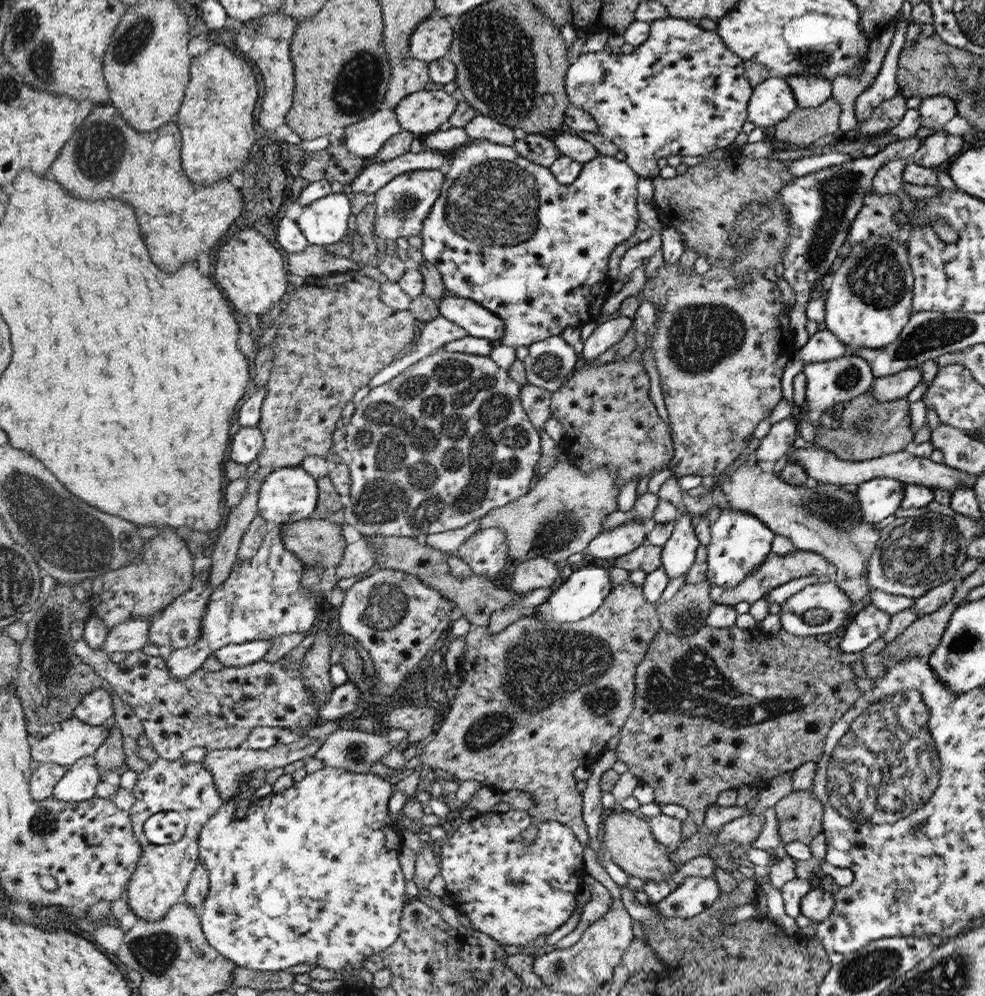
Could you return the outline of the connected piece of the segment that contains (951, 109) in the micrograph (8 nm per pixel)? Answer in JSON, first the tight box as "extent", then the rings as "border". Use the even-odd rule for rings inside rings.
{"extent":[921,95,957,131],"border":[[[944,95],[921,99],[921,126],[940,131],[942,127],[957,114],[957,108],[952,97]]]}

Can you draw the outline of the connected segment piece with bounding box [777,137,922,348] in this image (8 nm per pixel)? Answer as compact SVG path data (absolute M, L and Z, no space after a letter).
M912 137L900 142L892 142L882 148L876 155L849 160L844 164L837 164L811 172L806 176L795 177L779 193L779 199L789 212L789 223L792 229L789 234L789 246L785 247L783 259L783 277L796 291L796 302L791 312L790 324L799 348L809 340L806 331L808 317L806 307L812 300L813 286L818 280L829 276L832 266L839 260L843 252L842 246L848 240L852 224L864 208L864 202L869 192L873 190L873 180L878 171L891 160L908 157L918 150L922 139Z

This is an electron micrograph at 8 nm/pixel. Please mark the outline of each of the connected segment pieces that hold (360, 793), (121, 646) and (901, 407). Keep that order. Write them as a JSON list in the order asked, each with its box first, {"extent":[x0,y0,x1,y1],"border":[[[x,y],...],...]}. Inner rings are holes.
[{"extent":[200,766,406,973],"border":[[[328,766],[307,774],[302,780],[284,790],[272,792],[264,797],[255,797],[248,807],[246,816],[234,818],[235,801],[231,799],[222,805],[206,822],[200,832],[200,863],[208,871],[209,891],[200,909],[200,919],[208,941],[221,956],[234,962],[236,966],[256,971],[286,971],[298,964],[316,965],[338,973],[360,970],[366,957],[377,955],[385,948],[392,946],[401,934],[402,908],[406,904],[404,886],[406,879],[398,864],[402,848],[403,831],[396,832],[394,818],[388,814],[388,800],[392,796],[392,784],[382,780],[372,772],[350,772],[346,768]]]},{"extent":[101,617,150,654],"border":[[[140,617],[130,619],[124,623],[109,627],[109,633],[101,646],[101,649],[112,654],[112,652],[128,653],[141,650],[149,644],[150,621],[144,621]]]},{"extent":[814,391,916,462],"border":[[[867,391],[850,400],[837,412],[819,415],[814,444],[833,452],[845,461],[860,462],[904,451],[912,443],[916,430],[912,427],[912,415],[906,398],[877,402]]]}]

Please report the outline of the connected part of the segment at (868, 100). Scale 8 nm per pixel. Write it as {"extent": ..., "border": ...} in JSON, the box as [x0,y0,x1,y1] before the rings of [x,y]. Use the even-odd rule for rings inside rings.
{"extent":[855,15,911,123],"border":[[[898,15],[894,22],[895,34],[892,45],[885,54],[886,58],[882,62],[880,74],[876,76],[873,84],[856,98],[855,117],[858,123],[868,120],[872,116],[873,108],[876,108],[876,105],[894,97],[899,92],[897,63],[904,40],[906,40],[906,30],[908,30],[911,22],[901,15]]]}

